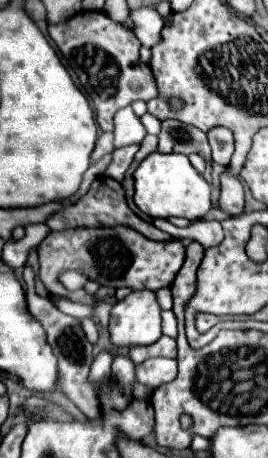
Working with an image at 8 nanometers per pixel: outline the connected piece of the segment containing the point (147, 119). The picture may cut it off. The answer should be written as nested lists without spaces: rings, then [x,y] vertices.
[[[145,113],[140,117],[142,124],[148,134],[158,135],[161,130],[161,121],[150,113]]]

